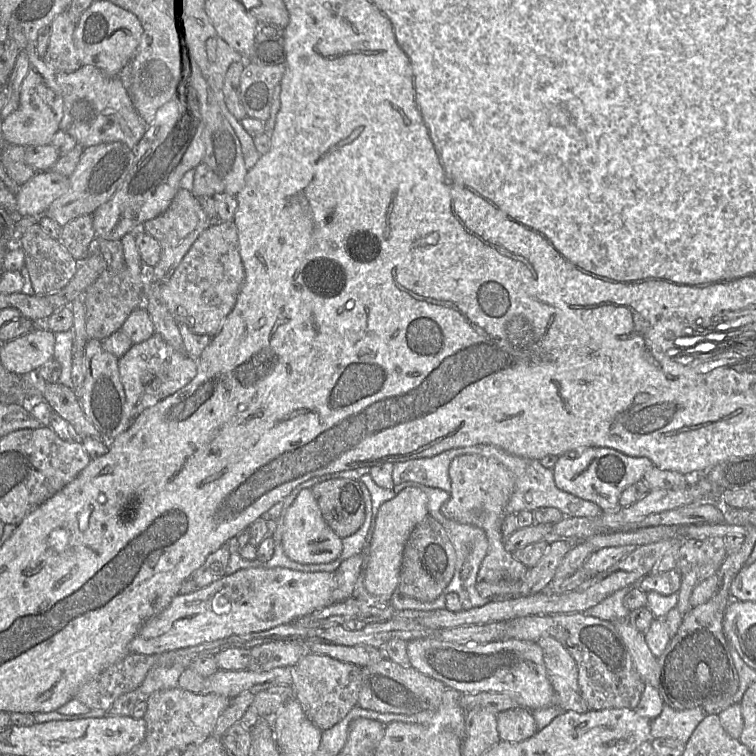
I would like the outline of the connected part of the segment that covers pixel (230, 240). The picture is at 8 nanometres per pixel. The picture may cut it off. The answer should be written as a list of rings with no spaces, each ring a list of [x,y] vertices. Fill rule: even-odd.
[[[214,221],[204,230],[183,257],[171,278],[160,285],[160,294],[169,313],[177,323],[185,324],[198,335],[217,335],[232,312],[245,280],[239,254],[238,233],[234,221]]]

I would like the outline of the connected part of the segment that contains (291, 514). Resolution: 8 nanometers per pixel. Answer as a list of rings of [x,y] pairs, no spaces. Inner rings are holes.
[[[303,489],[288,508],[284,517],[283,550],[292,561],[300,564],[326,564],[336,560],[342,552],[342,540],[322,517],[311,489]]]

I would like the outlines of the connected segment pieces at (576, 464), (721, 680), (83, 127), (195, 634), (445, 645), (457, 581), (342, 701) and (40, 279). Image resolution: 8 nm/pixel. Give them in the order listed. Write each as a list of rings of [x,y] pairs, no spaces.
[[[589,447],[559,456],[552,470],[559,490],[591,501],[606,512],[618,509],[621,493],[628,486],[642,480],[645,472],[653,466],[646,457],[630,457],[612,448]]]
[[[720,582],[706,603],[691,608],[683,616],[677,633],[657,658],[660,667],[658,690],[664,704],[675,710],[702,707],[706,702],[731,697],[738,690],[738,673],[723,631],[724,613],[731,601],[729,591]]]
[[[81,65],[71,73],[57,72],[55,77],[63,99],[63,117],[59,129],[67,132],[84,148],[109,142],[121,142],[131,150],[135,148],[145,133],[147,125],[137,114],[119,77],[106,76],[92,65]]]
[[[247,568],[223,576],[210,585],[190,594],[177,594],[166,609],[145,622],[129,644],[130,653],[159,654],[167,651],[197,646],[231,635],[244,635],[269,630],[289,624],[331,604],[336,587],[332,572],[304,572],[289,568]]]
[[[425,637],[407,641],[407,653],[413,668],[462,694],[506,693],[520,707],[531,711],[555,704],[555,693],[547,677],[543,651],[537,642],[503,639],[480,644],[457,644]]]
[[[420,484],[420,489],[428,497],[428,514],[436,519],[446,530],[456,553],[456,567],[453,578],[445,589],[445,594],[449,592],[457,593],[462,607],[465,610],[483,606],[492,601],[499,601],[509,597],[484,598],[479,595],[476,589],[476,578],[479,568],[488,550],[488,541],[485,532],[469,524],[460,524],[446,518],[441,512],[441,506],[450,498],[450,492],[438,488],[431,488]]]
[[[306,653],[292,668],[294,696],[309,720],[322,731],[335,726],[358,705],[362,667],[330,656]]]
[[[38,223],[30,226],[21,238],[18,245],[24,252],[25,267],[27,268],[36,296],[45,296],[64,288],[74,277],[78,262],[59,244],[50,238]]]

